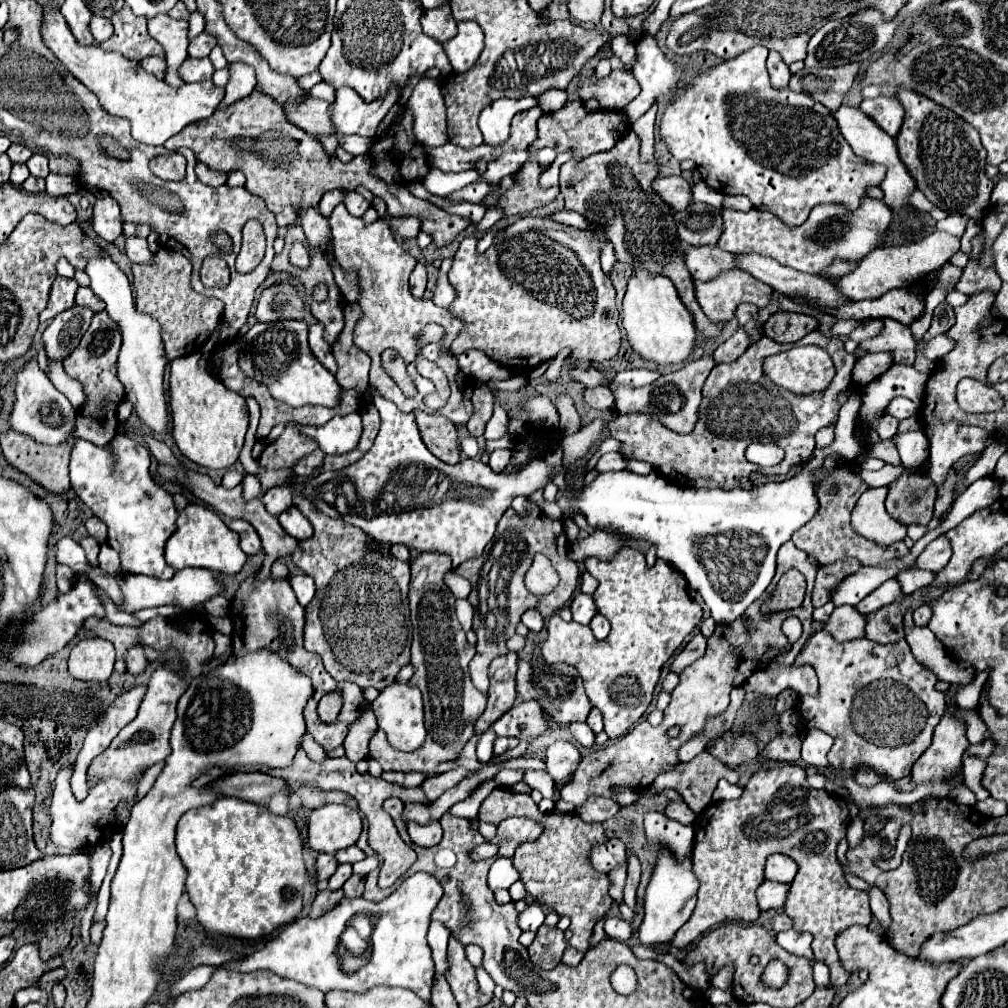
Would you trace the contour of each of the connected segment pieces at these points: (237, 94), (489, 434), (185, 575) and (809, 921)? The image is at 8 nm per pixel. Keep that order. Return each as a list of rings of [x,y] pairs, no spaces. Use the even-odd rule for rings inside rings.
[[[228,64],[230,66],[230,82],[226,86],[226,96],[222,100],[222,106],[228,106],[244,96],[248,96],[256,88],[254,70],[244,64]]]
[[[494,402],[494,414],[485,427],[484,438],[486,440],[494,440],[494,438],[502,438],[508,434],[509,418],[504,410],[504,406],[500,402]]]
[[[206,568],[178,570],[172,576],[172,580],[158,580],[158,578],[150,578],[150,576],[134,576],[128,572],[120,572],[118,584],[120,584],[120,590],[124,592],[124,600],[126,600],[124,606],[120,606],[120,608],[126,612],[134,612],[134,610],[142,610],[142,608],[158,608],[158,606],[166,606],[166,604],[174,604],[184,610],[190,610],[190,608],[202,606],[208,598],[218,596],[226,590],[224,580],[216,578]]]
[[[784,764],[778,768],[760,768],[756,770],[744,792],[736,800],[712,802],[706,810],[702,810],[694,822],[696,838],[694,838],[694,854],[692,854],[692,870],[700,882],[698,888],[698,902],[690,916],[690,920],[676,932],[674,946],[684,948],[696,938],[700,938],[710,928],[722,922],[754,922],[760,916],[760,908],[756,904],[756,888],[762,884],[764,878],[764,864],[770,854],[796,854],[798,860],[798,874],[792,882],[788,900],[786,900],[786,914],[794,920],[794,928],[798,932],[810,932],[814,936],[812,950],[814,958],[828,964],[832,974],[832,986],[844,986],[850,978],[850,972],[842,968],[842,962],[834,948],[834,938],[838,932],[852,924],[868,926],[872,912],[870,912],[870,896],[864,890],[856,890],[848,886],[842,866],[836,860],[836,848],[842,838],[846,838],[846,830],[850,824],[850,810],[848,802],[840,796],[832,796],[824,790],[810,788],[804,768],[796,764]]]

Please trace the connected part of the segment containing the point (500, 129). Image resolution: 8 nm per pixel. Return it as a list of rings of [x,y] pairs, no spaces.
[[[526,96],[526,98],[518,98],[518,100],[510,100],[510,98],[502,98],[492,102],[490,106],[486,106],[480,114],[478,126],[484,134],[484,142],[488,146],[502,146],[508,140],[508,132],[506,128],[510,126],[510,120],[516,112],[526,110],[538,106],[538,100],[534,96]]]

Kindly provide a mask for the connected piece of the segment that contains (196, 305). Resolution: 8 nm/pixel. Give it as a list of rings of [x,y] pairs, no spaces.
[[[160,248],[156,254],[156,264],[132,264],[134,292],[138,312],[152,316],[162,328],[162,344],[168,360],[176,360],[190,354],[192,348],[202,348],[204,340],[212,334],[212,328],[222,320],[224,302],[218,298],[204,298],[194,292],[190,284],[192,264],[180,252],[170,248]]]

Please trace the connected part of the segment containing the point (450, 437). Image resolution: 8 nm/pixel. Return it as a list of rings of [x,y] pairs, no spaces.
[[[416,410],[416,426],[420,428],[420,436],[426,444],[426,448],[438,456],[440,460],[448,464],[460,462],[460,442],[456,426],[440,416],[440,414],[428,414],[422,410]]]

